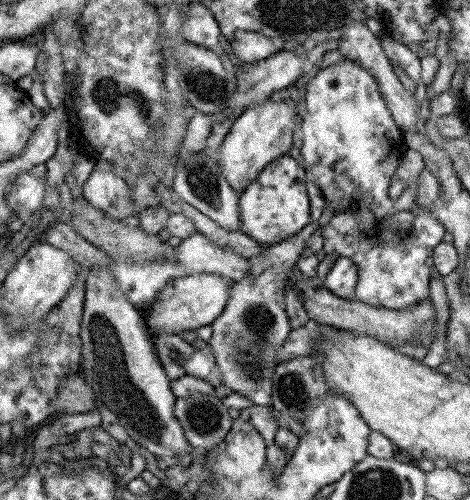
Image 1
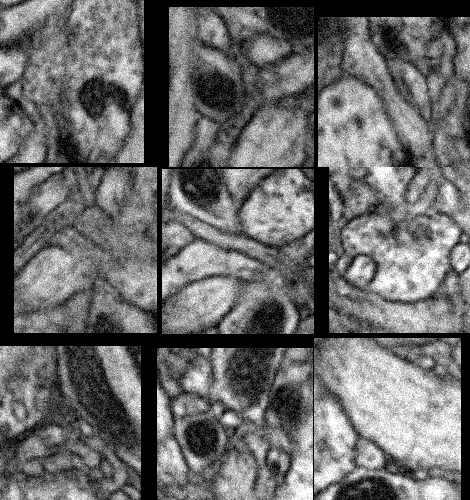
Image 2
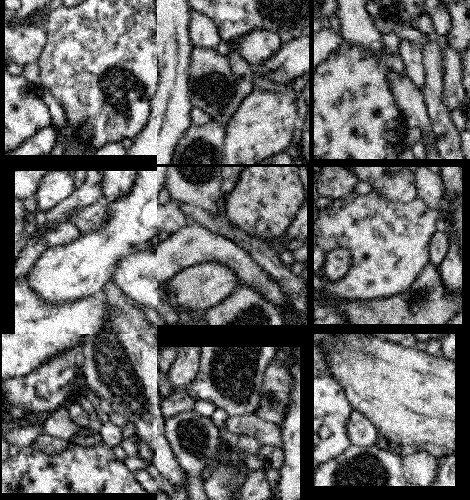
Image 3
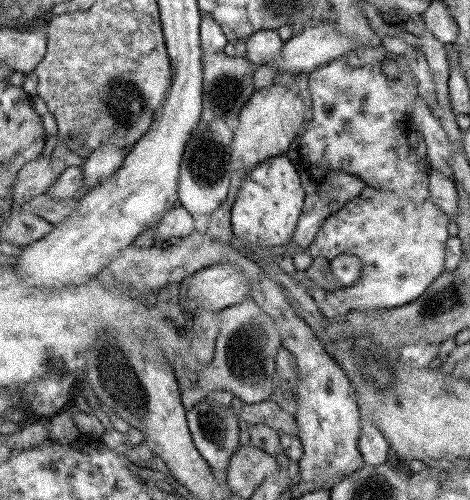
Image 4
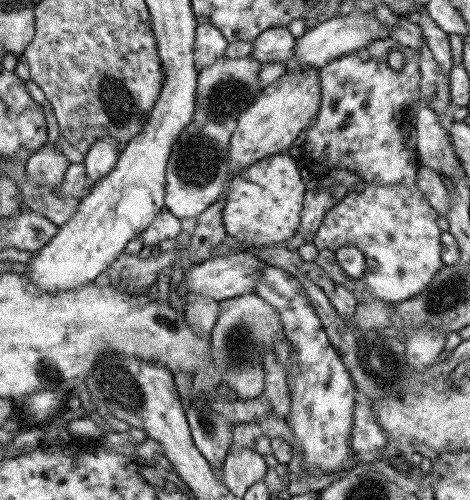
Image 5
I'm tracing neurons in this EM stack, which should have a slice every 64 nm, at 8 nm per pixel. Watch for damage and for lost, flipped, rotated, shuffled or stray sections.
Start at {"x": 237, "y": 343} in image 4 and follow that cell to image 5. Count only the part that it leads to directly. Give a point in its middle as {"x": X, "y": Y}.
{"x": 248, "y": 327}

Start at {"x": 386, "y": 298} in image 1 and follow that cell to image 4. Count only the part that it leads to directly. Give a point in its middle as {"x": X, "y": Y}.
{"x": 403, "y": 244}

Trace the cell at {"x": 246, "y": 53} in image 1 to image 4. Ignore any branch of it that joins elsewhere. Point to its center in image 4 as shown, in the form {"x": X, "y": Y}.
{"x": 263, "y": 47}

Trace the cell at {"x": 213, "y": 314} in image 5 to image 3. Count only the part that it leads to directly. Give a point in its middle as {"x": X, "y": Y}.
{"x": 183, "y": 373}

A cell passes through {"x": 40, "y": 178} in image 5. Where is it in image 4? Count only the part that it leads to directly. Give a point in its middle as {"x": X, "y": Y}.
{"x": 36, "y": 178}

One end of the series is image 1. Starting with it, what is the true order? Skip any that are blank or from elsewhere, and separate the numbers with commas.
1, 2, 3, 4, 5

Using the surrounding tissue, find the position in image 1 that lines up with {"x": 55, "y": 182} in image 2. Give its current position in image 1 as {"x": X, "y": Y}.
{"x": 39, "y": 174}

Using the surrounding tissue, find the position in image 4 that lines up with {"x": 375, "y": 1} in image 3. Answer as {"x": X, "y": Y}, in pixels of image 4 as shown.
{"x": 376, "y": 7}

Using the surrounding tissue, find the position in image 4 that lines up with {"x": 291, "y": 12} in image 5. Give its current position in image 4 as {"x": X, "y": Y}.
{"x": 280, "y": 16}

